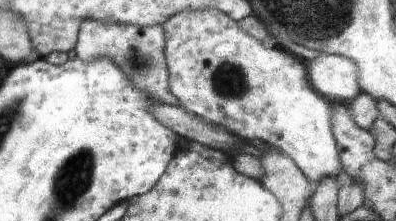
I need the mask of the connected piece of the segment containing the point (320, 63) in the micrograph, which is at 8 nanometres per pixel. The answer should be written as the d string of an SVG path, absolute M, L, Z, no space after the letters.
M339 54L317 55L309 65L313 87L329 101L349 105L359 93L357 64L350 57Z

